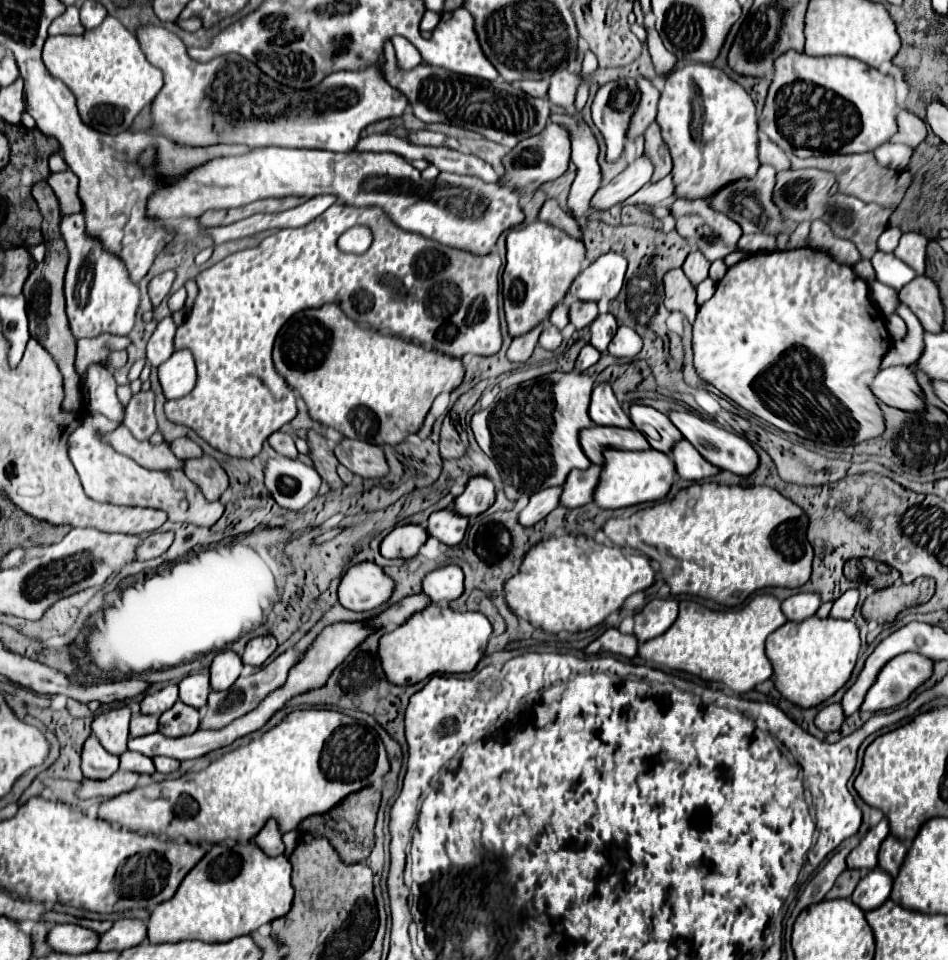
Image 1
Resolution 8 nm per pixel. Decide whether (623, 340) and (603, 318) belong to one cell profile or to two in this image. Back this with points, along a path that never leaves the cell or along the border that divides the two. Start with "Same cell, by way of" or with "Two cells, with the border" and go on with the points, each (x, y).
Two cells, with the border (607, 352), (608, 345), (610, 344), (610, 341), (612, 341), (612, 339), (614, 338), (614, 335), (616, 334), (616, 331), (618, 330), (619, 326)

